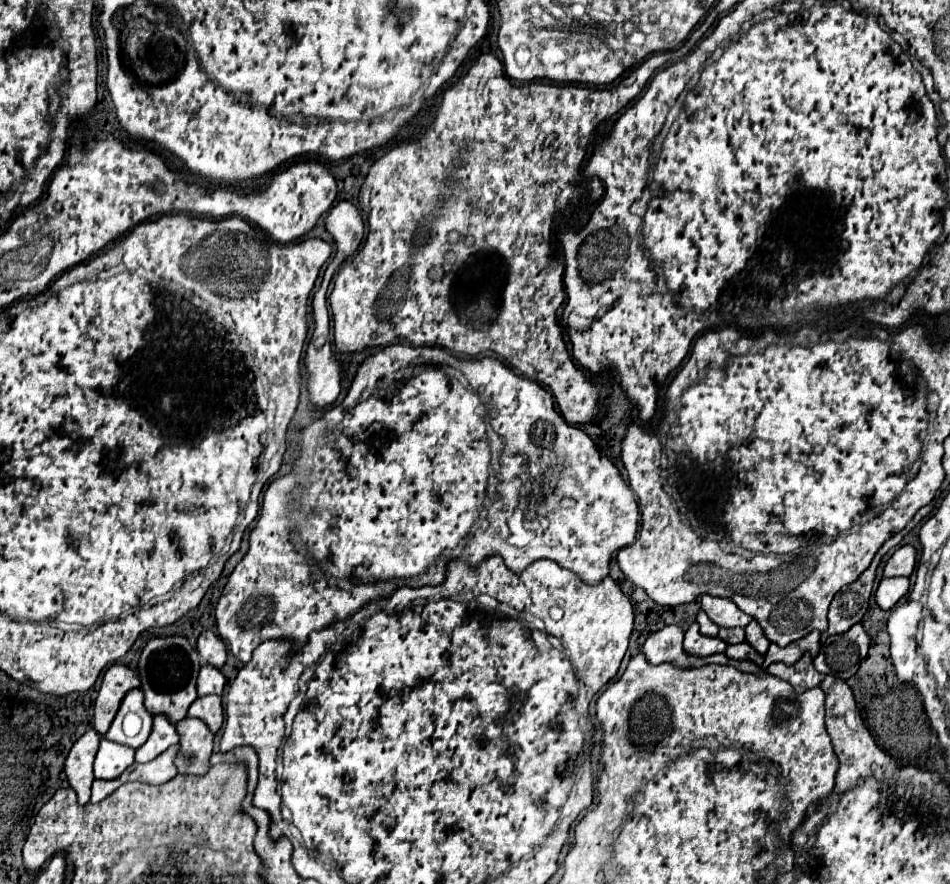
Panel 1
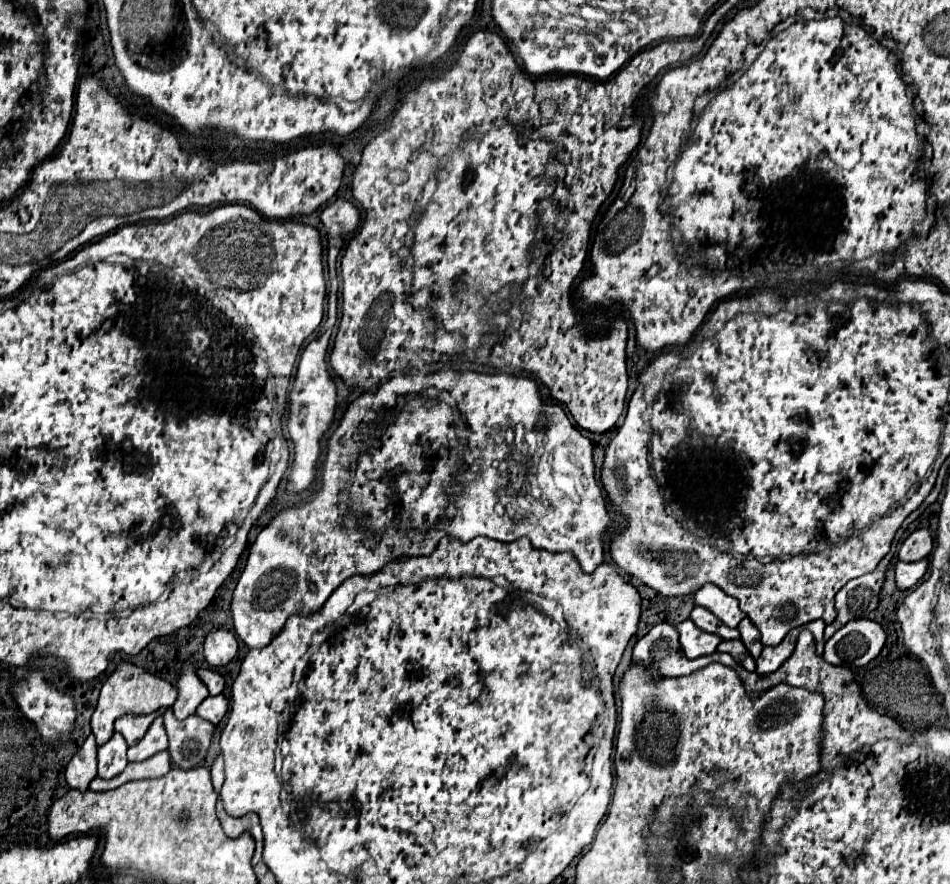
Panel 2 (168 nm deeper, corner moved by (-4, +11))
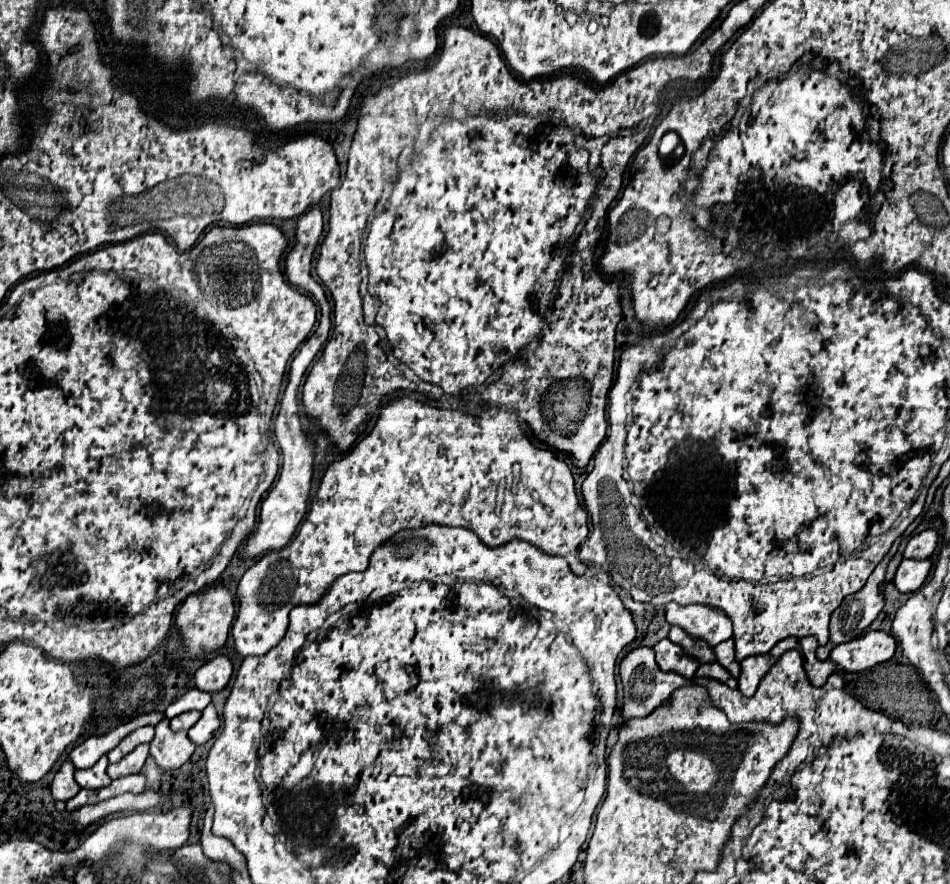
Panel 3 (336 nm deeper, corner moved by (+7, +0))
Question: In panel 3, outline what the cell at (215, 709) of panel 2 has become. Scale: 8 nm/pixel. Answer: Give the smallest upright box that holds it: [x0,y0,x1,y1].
[188,704,220,746]

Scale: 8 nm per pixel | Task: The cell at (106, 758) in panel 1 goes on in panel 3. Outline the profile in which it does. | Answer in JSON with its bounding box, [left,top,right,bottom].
[76,756,112,788]

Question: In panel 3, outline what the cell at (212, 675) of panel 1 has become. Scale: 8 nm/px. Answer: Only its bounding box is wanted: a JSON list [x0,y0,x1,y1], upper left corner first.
[166,688,210,718]

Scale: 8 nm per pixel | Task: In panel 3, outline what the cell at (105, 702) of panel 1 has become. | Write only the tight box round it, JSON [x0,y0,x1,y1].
[70,710,164,768]

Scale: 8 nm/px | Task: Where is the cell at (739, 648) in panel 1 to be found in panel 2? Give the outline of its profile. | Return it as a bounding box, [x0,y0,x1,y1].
[717,641,755,671]

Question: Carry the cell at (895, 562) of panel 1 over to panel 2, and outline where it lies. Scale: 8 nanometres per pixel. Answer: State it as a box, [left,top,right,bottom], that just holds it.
[899,529,933,561]

